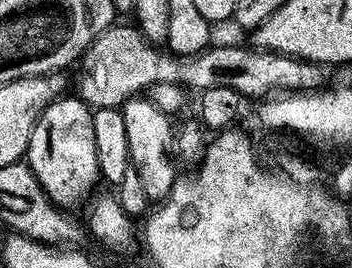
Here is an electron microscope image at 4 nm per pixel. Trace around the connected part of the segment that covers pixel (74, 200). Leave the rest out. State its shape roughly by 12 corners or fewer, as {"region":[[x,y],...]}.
{"region":[[51,102],[27,163],[53,204],[77,211],[102,176],[90,106]]}

